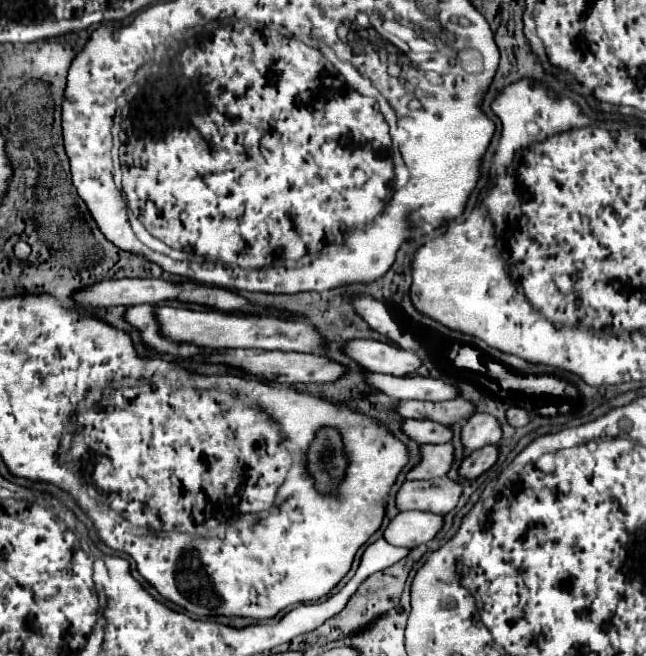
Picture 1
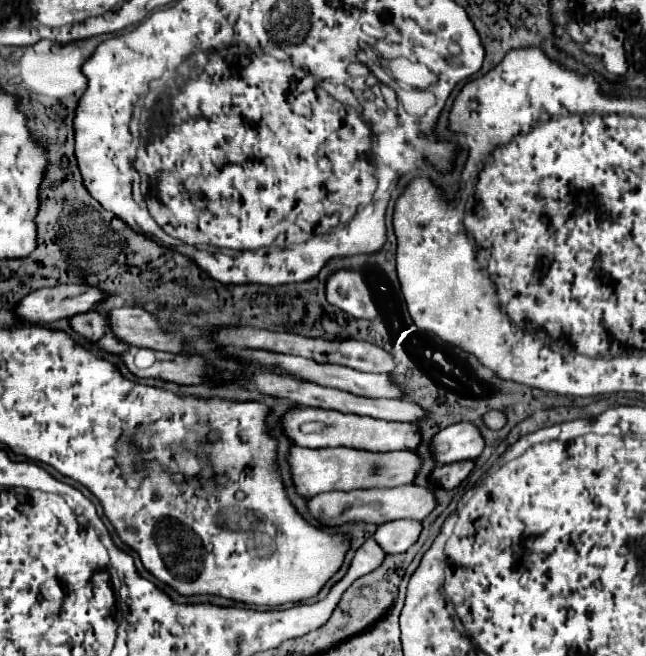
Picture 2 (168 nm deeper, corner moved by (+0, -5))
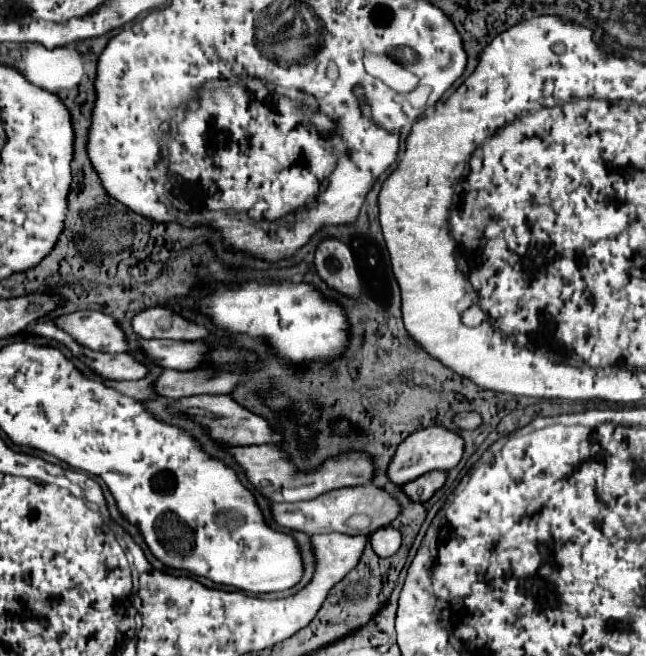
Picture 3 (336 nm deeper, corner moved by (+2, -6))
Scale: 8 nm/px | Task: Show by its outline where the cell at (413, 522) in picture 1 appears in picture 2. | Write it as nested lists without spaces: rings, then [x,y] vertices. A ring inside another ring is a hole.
[[[389,521],[377,527],[377,531],[373,533],[373,539],[377,541],[377,545],[393,555],[393,553],[403,553],[407,551],[419,537],[421,533],[421,523],[419,521]]]

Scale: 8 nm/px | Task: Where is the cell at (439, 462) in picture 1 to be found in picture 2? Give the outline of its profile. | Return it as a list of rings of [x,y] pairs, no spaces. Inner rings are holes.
[[[349,447],[335,449],[289,449],[289,469],[293,487],[301,497],[313,497],[327,491],[351,491],[363,487],[397,487],[413,483],[413,477],[419,469],[419,457],[413,451],[389,451],[389,453],[371,453]]]

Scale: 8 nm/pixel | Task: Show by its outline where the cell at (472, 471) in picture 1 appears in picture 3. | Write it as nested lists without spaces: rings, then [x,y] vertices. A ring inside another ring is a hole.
[[[433,470],[433,472],[427,472],[425,476],[419,476],[415,480],[411,480],[409,484],[403,486],[405,494],[413,500],[419,500],[419,502],[427,502],[447,480],[447,472],[445,470]]]

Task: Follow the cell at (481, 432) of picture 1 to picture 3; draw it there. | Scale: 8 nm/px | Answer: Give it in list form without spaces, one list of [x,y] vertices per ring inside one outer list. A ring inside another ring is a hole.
[[[431,426],[431,428],[419,430],[417,434],[411,434],[409,438],[405,438],[405,442],[401,442],[387,474],[393,482],[407,484],[407,482],[419,478],[421,474],[431,472],[431,470],[451,470],[451,468],[455,468],[459,464],[459,460],[463,458],[463,452],[465,452],[465,440],[457,432],[447,430],[443,426]]]

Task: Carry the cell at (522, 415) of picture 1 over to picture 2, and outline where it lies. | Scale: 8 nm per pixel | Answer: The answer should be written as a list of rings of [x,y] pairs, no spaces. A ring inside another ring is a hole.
[[[489,411],[487,415],[483,415],[483,423],[489,429],[501,429],[505,425],[505,415],[501,411]]]

